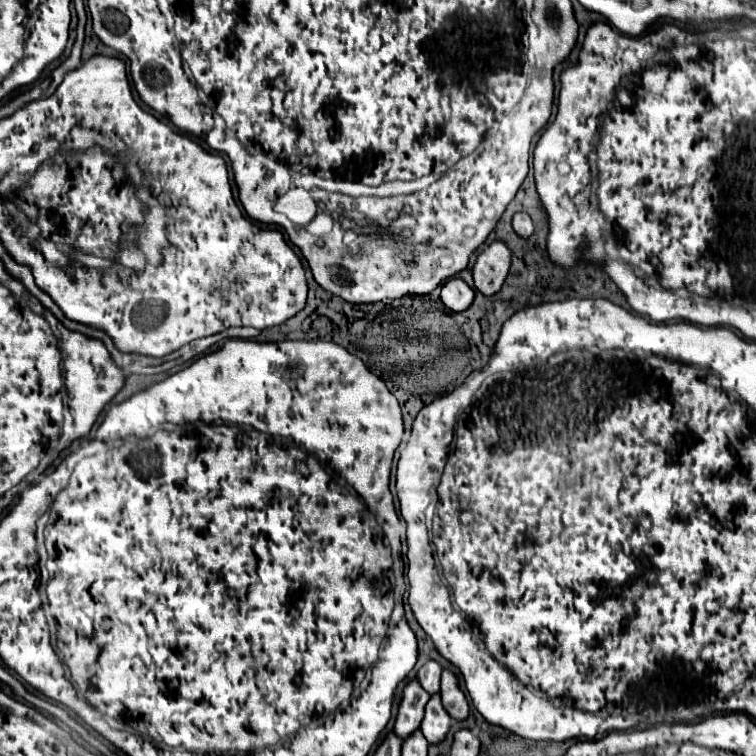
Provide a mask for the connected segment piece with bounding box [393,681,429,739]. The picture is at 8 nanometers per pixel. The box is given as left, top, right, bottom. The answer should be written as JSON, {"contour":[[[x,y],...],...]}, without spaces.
{"contour":[[[411,681],[403,691],[403,701],[399,705],[399,715],[395,721],[395,735],[401,739],[407,739],[413,731],[419,729],[425,705],[429,701],[429,695],[423,691],[419,681]]]}

